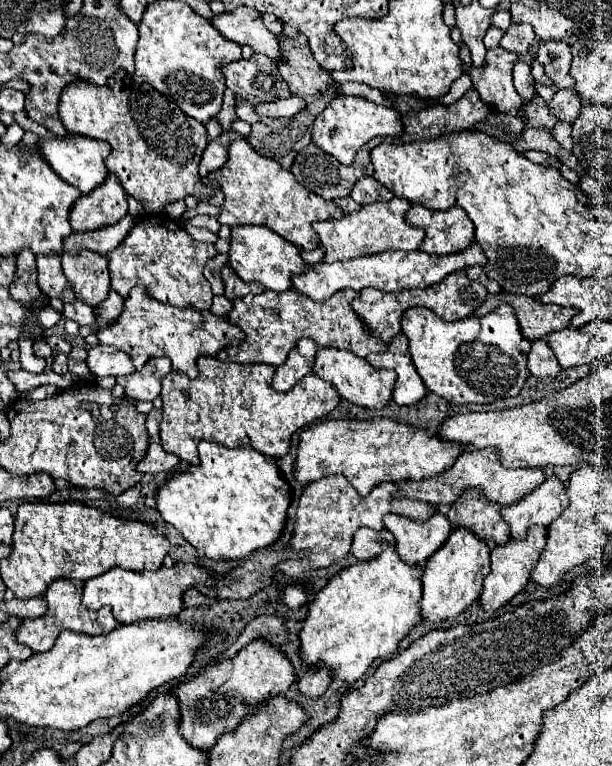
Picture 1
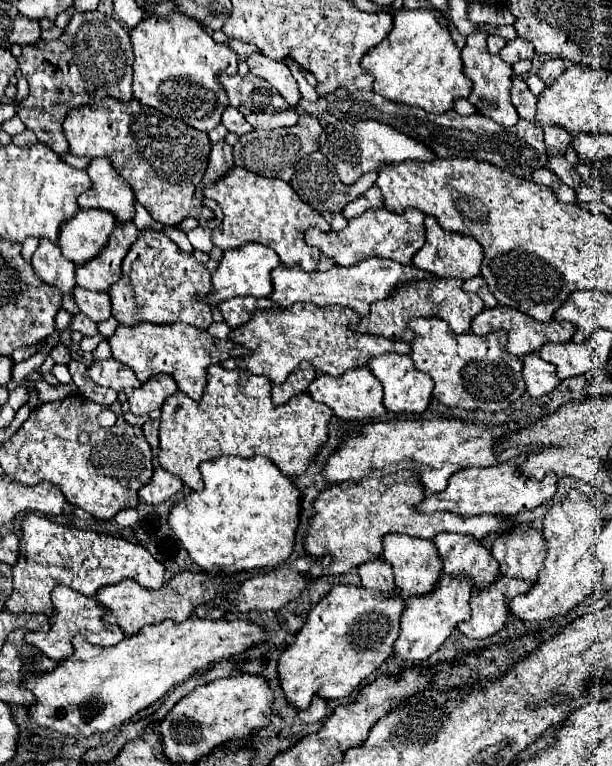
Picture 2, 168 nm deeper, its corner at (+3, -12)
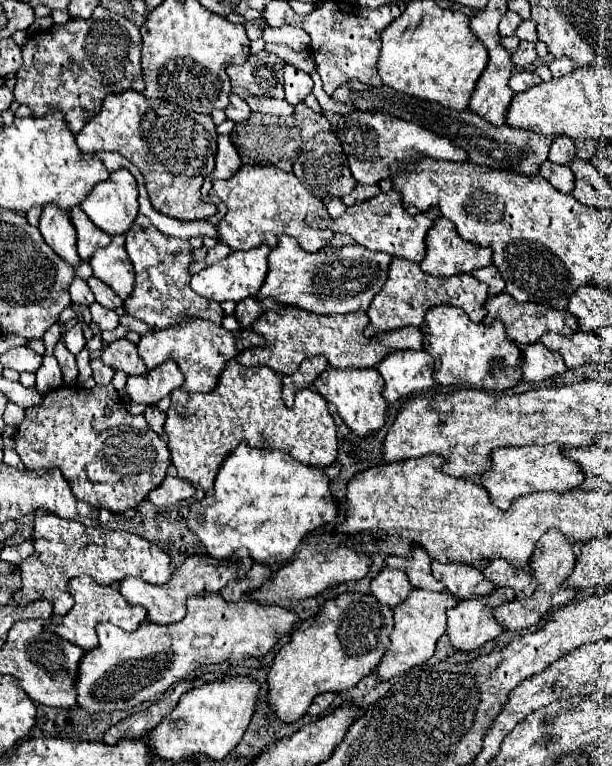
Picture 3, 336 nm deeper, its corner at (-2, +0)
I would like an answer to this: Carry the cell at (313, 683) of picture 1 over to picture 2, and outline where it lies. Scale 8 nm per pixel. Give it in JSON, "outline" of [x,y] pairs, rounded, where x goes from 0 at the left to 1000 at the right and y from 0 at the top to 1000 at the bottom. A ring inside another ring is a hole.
{"outline":[[[510,910],[510,918],[500,928],[487,928],[487,936],[497,944],[520,944],[523,939],[533,936],[533,915],[523,910]]]}

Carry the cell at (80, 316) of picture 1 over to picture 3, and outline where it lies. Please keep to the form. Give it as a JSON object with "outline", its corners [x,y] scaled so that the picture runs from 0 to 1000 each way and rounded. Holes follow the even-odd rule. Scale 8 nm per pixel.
{"outline":[[[152,396],[145,403],[149,403],[152,419],[162,424],[165,432],[185,432],[194,424],[194,411],[188,406],[172,403],[162,396]]]}

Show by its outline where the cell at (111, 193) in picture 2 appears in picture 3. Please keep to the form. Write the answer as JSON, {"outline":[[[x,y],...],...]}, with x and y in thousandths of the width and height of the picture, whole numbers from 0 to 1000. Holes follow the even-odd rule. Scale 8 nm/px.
{"outline":[[[194,221],[188,226],[181,226],[181,231],[175,236],[158,239],[149,252],[139,257],[139,262],[132,265],[132,273],[145,281],[145,286],[175,307],[194,307],[194,304],[208,304],[211,296],[217,294],[224,278],[227,278],[227,265],[224,265],[224,236],[221,231],[208,223],[208,221]]]}

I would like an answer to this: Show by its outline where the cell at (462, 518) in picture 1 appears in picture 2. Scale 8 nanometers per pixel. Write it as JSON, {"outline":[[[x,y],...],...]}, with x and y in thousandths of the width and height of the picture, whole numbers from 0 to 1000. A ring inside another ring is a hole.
{"outline":[[[719,696],[709,709],[725,732],[722,743],[735,751],[768,751],[775,769],[801,764],[817,748],[810,730],[804,730],[804,719],[794,717],[791,709],[778,709],[778,704],[748,696]]]}

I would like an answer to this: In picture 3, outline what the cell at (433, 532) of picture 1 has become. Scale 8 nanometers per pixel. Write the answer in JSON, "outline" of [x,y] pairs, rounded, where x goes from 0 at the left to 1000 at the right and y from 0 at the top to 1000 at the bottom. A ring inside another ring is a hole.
{"outline":[[[675,714],[675,727],[649,727],[649,725],[636,725],[629,730],[629,740],[636,743],[655,743],[672,766],[678,769],[698,769],[698,772],[727,772],[727,764],[717,761],[714,756],[708,756],[704,751],[704,727],[694,725],[694,719],[688,714]]]}

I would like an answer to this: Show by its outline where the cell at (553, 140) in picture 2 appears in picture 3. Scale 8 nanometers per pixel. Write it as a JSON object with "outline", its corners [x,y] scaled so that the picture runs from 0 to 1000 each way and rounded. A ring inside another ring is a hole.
{"outline":[[[910,179],[904,181],[897,210],[910,215],[930,215],[940,208],[940,184],[930,179]]]}

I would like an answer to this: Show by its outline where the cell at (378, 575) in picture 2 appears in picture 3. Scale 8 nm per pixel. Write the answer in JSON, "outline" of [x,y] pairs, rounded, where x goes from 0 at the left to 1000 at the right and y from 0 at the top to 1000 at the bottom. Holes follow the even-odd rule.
{"outline":[[[629,740],[606,761],[606,777],[639,795],[655,790],[665,782],[668,772],[672,772],[672,764],[652,743]]]}

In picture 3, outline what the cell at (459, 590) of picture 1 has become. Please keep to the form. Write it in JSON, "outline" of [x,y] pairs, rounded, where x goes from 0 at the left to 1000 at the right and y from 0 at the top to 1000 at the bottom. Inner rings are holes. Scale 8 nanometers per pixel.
{"outline":[[[675,769],[665,785],[642,798],[645,819],[639,826],[639,842],[632,845],[626,860],[616,868],[616,889],[632,889],[639,884],[649,884],[652,879],[662,879],[665,873],[694,866],[711,852],[714,834],[727,826],[727,798],[743,792],[750,785],[740,782],[730,772],[724,774],[701,774],[694,769]]]}

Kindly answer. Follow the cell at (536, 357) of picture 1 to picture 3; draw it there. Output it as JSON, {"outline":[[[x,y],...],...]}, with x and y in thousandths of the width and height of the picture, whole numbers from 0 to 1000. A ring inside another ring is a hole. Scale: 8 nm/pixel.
{"outline":[[[871,448],[871,450],[855,453],[851,484],[855,484],[858,497],[881,500],[881,497],[887,497],[894,492],[923,487],[926,479],[923,479],[917,463],[910,463],[907,458],[897,458],[884,448]]]}

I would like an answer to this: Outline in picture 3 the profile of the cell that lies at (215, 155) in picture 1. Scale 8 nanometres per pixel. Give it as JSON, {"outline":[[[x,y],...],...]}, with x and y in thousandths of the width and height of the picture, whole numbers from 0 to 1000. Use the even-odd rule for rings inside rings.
{"outline":[[[358,176],[358,200],[351,208],[351,223],[348,234],[374,234],[381,226],[387,226],[394,218],[394,208],[371,176]]]}

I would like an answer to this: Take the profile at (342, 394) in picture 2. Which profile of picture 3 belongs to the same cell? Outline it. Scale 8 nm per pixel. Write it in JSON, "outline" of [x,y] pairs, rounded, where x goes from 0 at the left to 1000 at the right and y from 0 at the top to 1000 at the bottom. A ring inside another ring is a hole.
{"outline":[[[534,479],[515,500],[515,510],[528,516],[528,521],[547,531],[551,542],[564,550],[564,555],[590,573],[609,570],[632,550],[632,523],[623,518],[626,495],[613,482],[547,482]]]}

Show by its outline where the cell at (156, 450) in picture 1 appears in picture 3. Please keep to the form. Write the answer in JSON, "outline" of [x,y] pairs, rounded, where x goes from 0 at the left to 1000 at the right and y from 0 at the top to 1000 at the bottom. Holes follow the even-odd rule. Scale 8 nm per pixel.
{"outline":[[[273,623],[257,638],[243,644],[243,654],[250,659],[289,659],[296,654],[306,654],[319,646],[319,636],[292,623]]]}

